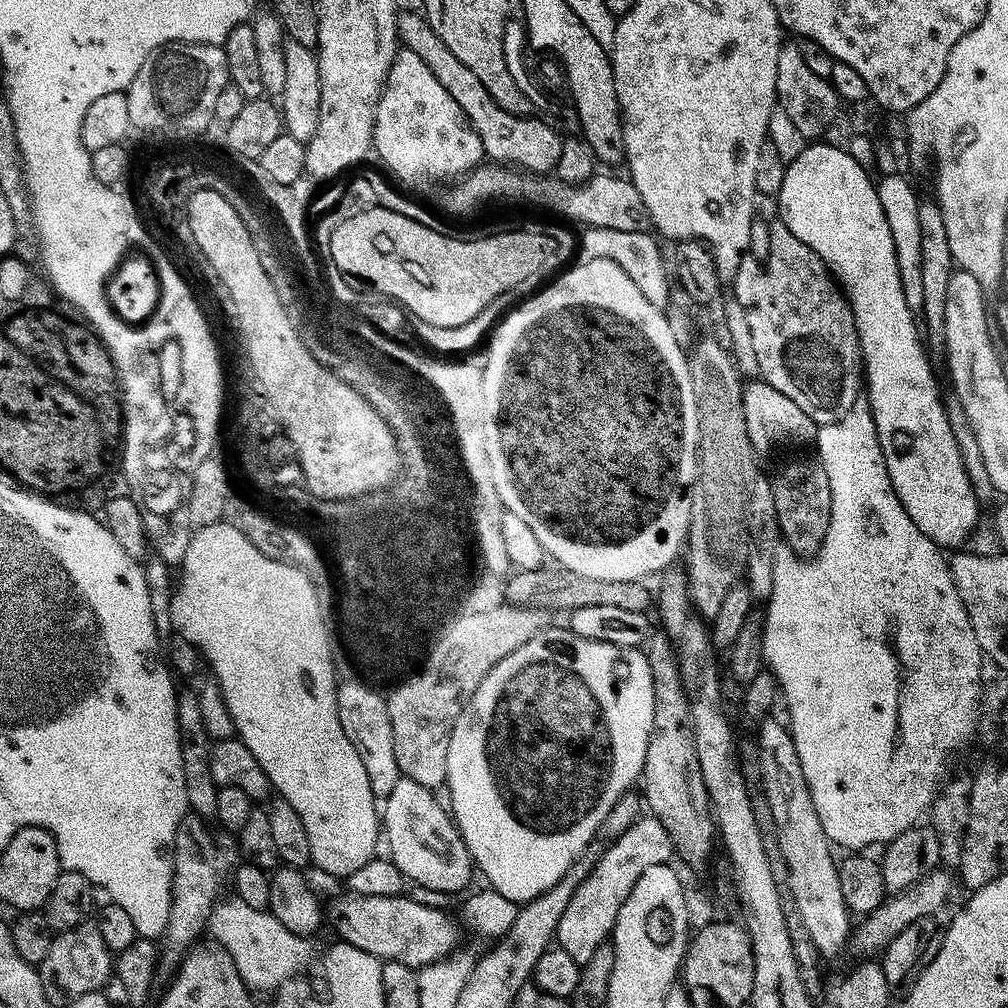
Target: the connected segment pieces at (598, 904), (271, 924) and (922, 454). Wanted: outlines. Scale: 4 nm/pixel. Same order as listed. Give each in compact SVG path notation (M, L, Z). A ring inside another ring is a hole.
M651 814L641 815L621 836L605 847L592 873L588 877L585 875L574 890L556 927L554 940L558 947L566 950L566 954L570 954L570 958L574 958L574 962L581 966L590 962L594 950L598 950L598 946L611 937L618 910L622 902L626 902L630 890L634 890L634 882L638 882L638 878L642 878L650 866L667 864L673 856L674 849L662 822L658 822Z
M235 898L229 900L229 904L220 902L213 907L206 928L209 933L212 931L211 939L219 942L228 951L230 958L234 958L234 966L248 989L256 994L259 992L272 994L280 985L303 973L300 971L307 966L308 959L312 956L312 948L308 945L311 943L305 937L296 936L290 930L286 930L286 926L282 926L282 922L278 922L278 918L274 918L271 911L246 906L246 902Z
M824 142L809 143L809 148L801 147L799 151L797 151L795 158L787 165L785 170L785 180L782 182L781 190L778 195L780 212L784 215L781 216L782 223L792 231L794 238L802 238L802 242L806 242L806 246L810 246L810 250L814 250L818 254L818 258L822 258L829 269L834 270L834 275L844 295L848 297L848 305L852 308L852 313L854 314L856 325L858 326L860 352L864 355L863 379L866 381L866 399L870 406L870 410L872 411L876 433L878 434L880 445L882 446L884 457L886 458L886 470L890 474L890 482L894 486L897 498L902 502L906 514L910 514L914 526L918 526L918 530L922 530L922 534L926 534L926 538L930 538L935 544L939 544L941 549L959 549L961 545L963 545L960 543L971 534L972 527L976 524L976 507L978 507L978 501L974 494L974 490L970 486L968 471L966 471L962 464L962 454L958 454L958 442L954 442L954 430L950 430L948 409L945 401L940 401L940 388L936 385L936 376L932 373L931 362L928 361L929 349L922 339L922 332L918 327L917 317L916 320L912 317L914 308L913 305L909 304L906 294L904 293L904 287L900 281L900 270L898 268L898 258L896 257L896 250L894 248L894 238L890 234L890 222L886 222L886 214L882 210L882 202L878 202L876 184L874 183L874 180L871 180L871 178L868 177L871 176L869 169L858 166L858 162L854 162L854 158L843 147L835 148L832 144L820 143Z

